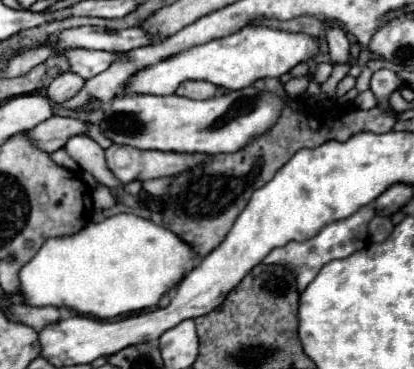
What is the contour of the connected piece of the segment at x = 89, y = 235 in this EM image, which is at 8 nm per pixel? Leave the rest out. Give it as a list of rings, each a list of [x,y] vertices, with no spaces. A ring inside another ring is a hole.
[[[117,214],[99,224],[87,224],[73,236],[45,240],[35,258],[21,268],[19,282],[21,294],[29,306],[67,306],[77,312],[107,320],[157,306],[159,298],[175,288],[175,284],[197,264],[197,260],[199,258],[193,248],[179,240],[171,230],[135,214]]]

